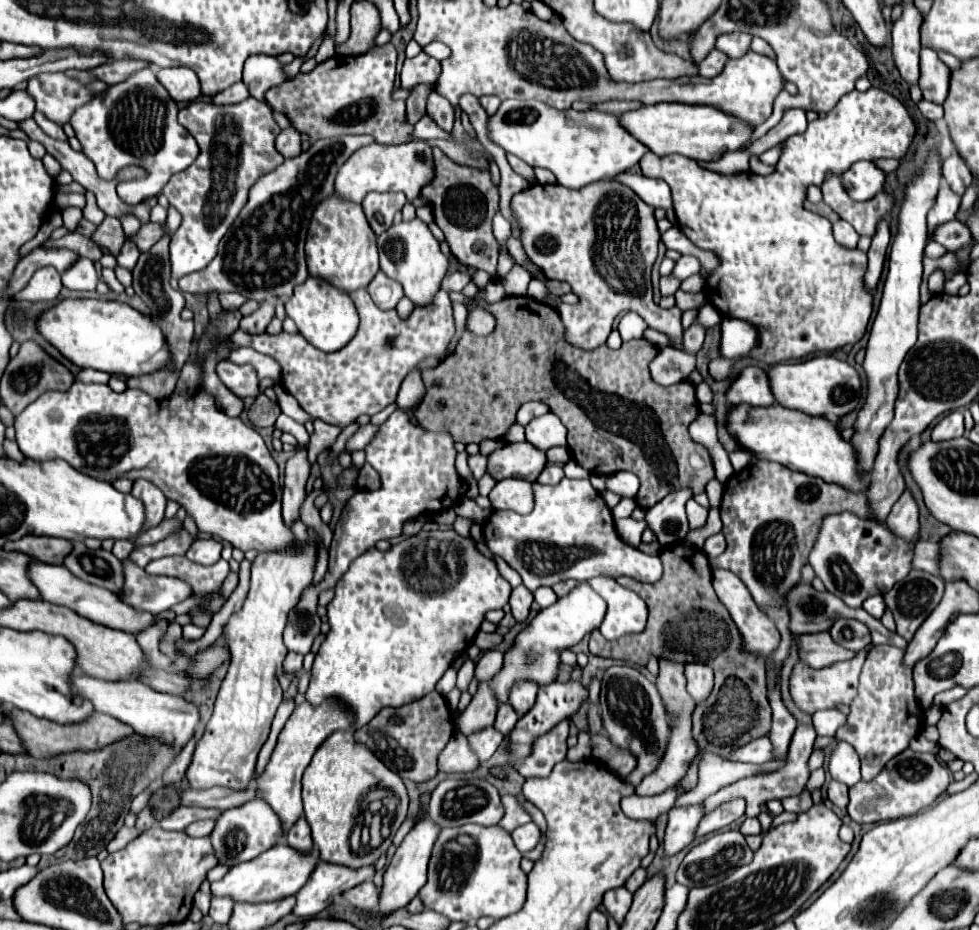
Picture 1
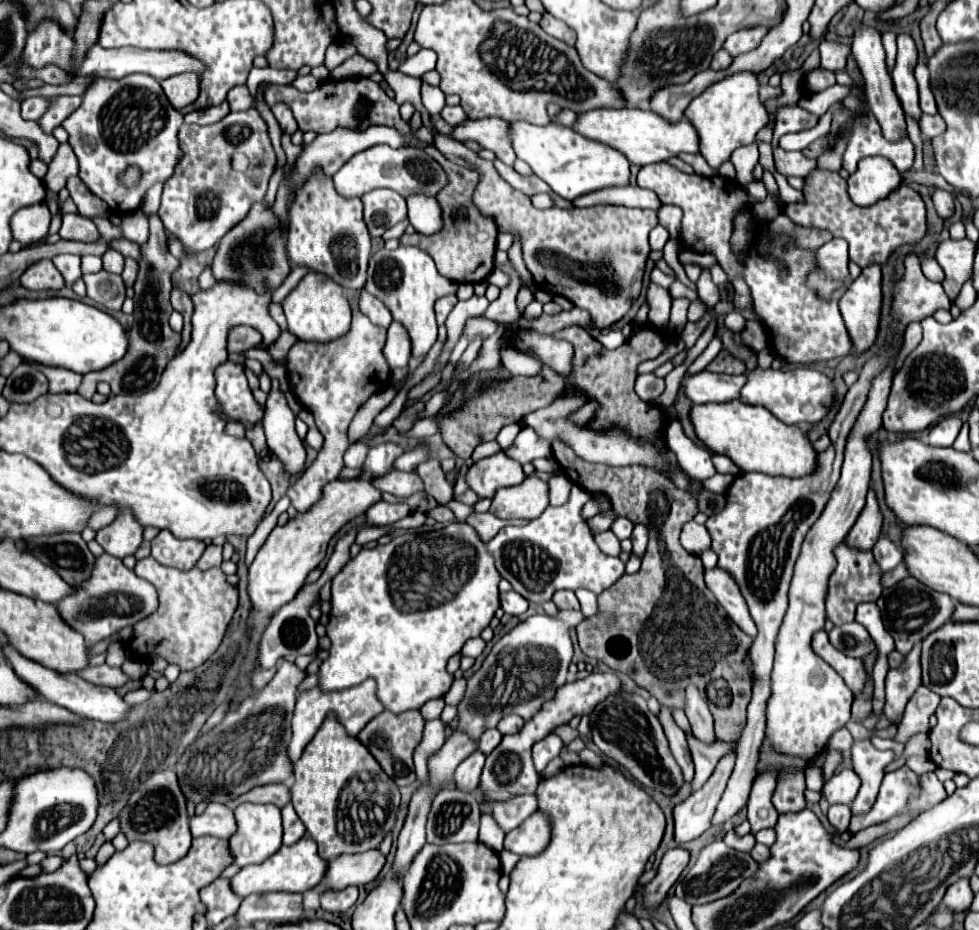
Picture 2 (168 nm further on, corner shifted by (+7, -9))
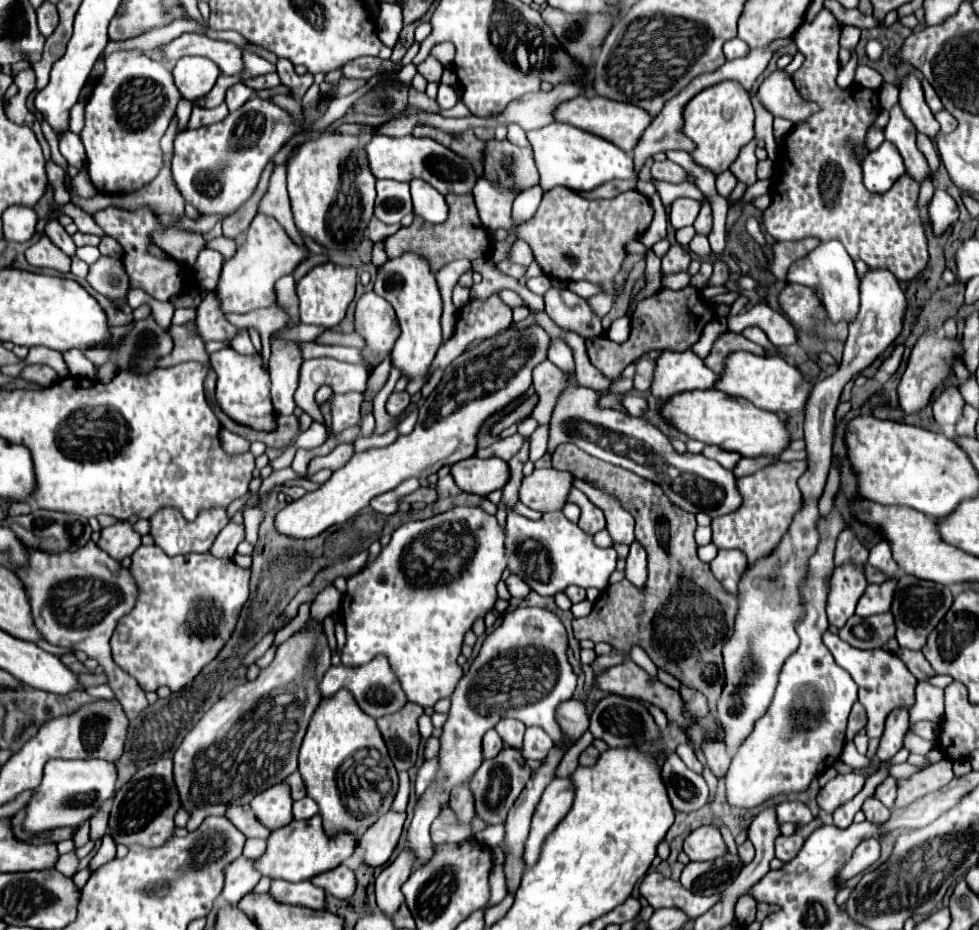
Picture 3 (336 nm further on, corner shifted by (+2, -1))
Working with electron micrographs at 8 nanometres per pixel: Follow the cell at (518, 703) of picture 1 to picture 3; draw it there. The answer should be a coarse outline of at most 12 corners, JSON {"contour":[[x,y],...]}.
{"contour":[[503,719],[497,733],[505,745],[521,747],[525,725],[519,719]]}

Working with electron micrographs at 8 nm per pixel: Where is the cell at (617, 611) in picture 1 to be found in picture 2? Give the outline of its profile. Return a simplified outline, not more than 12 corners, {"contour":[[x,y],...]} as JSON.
{"contour":[[578,589],[584,617],[598,613],[598,597],[586,589]]}

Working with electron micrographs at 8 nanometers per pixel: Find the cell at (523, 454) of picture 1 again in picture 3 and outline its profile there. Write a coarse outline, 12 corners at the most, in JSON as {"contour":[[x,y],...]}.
{"contour":[[469,457],[451,465],[463,491],[485,497],[509,483],[499,457]]}

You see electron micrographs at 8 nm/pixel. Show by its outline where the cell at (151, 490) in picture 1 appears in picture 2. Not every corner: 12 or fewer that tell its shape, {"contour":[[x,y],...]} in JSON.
{"contour":[[124,511],[96,533],[112,557],[124,559],[140,547],[142,529]]}

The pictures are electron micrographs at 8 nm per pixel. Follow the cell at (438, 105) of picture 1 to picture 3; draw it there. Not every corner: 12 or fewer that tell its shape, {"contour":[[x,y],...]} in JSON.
{"contour":[[427,57],[417,71],[427,83],[439,83],[443,65]]}

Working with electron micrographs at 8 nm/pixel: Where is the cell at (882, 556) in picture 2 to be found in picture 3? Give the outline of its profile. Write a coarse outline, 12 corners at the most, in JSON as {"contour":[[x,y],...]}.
{"contour":[[887,541],[875,545],[869,563],[883,569],[885,575],[897,573],[891,545]]}

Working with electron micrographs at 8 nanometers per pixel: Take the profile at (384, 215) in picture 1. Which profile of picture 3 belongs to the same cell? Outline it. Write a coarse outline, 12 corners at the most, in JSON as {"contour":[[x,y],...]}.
{"contour":[[377,181],[375,217],[399,223],[411,213],[409,183]]}

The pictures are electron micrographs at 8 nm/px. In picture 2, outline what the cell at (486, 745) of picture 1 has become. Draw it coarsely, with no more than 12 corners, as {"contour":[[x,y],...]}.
{"contour":[[472,753],[456,773],[454,785],[464,793],[478,789],[484,755]]}

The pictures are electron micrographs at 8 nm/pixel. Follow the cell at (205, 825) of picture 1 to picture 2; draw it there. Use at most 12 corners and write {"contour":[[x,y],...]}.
{"contour":[[174,769],[152,773],[120,811],[128,841],[170,865],[192,843]]}

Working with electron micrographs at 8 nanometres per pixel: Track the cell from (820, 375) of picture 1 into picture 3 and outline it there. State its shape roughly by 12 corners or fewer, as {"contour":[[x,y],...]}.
{"contour":[[727,357],[715,389],[775,413],[805,411],[813,385],[781,357]]}

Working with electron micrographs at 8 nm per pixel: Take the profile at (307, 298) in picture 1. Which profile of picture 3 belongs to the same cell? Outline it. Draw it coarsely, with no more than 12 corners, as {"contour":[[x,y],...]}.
{"contour":[[313,267],[297,283],[301,323],[335,327],[355,297],[355,267]]}

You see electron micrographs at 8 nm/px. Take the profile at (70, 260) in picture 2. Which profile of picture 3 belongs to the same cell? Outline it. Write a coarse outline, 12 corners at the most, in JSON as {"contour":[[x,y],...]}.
{"contour":[[51,221],[45,227],[47,237],[65,255],[75,257],[75,247],[71,235]]}

